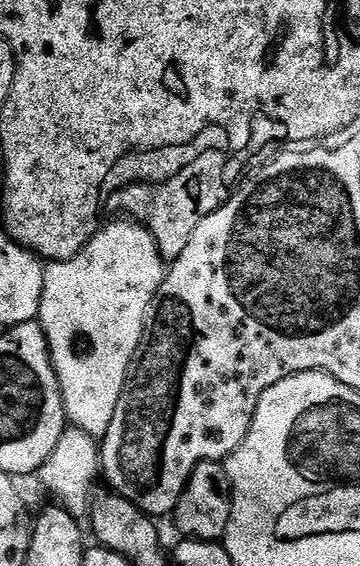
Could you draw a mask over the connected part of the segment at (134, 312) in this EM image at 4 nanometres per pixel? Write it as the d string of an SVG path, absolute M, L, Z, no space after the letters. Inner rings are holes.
M112 220L109 222L112 222L109 226L108 223L101 225L100 231L75 256L64 262L48 262L45 265L45 288L42 292L41 310L38 317L40 325L44 327L44 334L48 337L48 350L52 353L52 363L60 380L60 390L64 396L64 412L67 421L71 425L84 429L86 433L92 434L97 440L103 439L104 434L110 428L110 420L114 420L114 412L118 408L120 397L124 395L124 387L128 384L130 371L134 366L134 359L145 341L146 327L150 322L150 311L153 309L156 294L160 291L166 273L166 260L161 256L158 244L152 233L148 231L147 226L135 220ZM80 342L89 342L88 350L86 347L80 346Z

